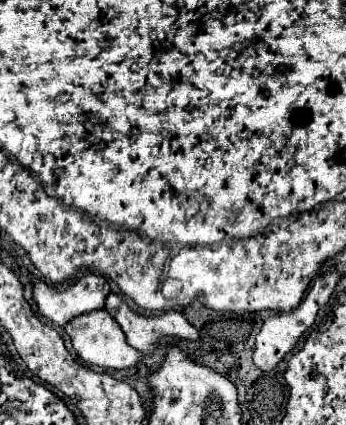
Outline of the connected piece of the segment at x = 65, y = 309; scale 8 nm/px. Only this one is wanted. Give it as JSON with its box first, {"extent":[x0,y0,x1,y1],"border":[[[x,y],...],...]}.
{"extent":[31,273,109,327],"border":[[[89,273],[77,279],[67,289],[49,287],[31,275],[33,299],[41,315],[51,319],[55,325],[63,327],[67,321],[81,313],[89,313],[105,307],[105,297],[109,293],[109,283],[105,277]]]}

